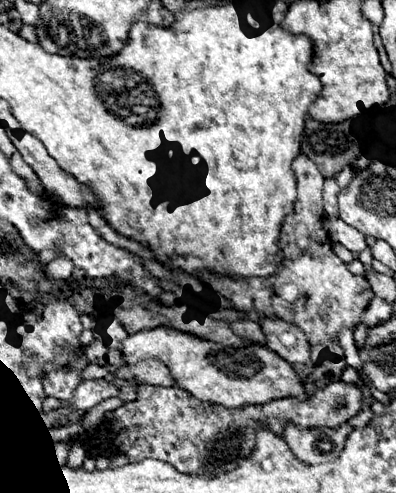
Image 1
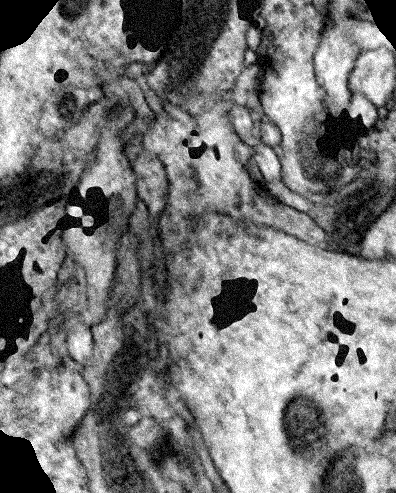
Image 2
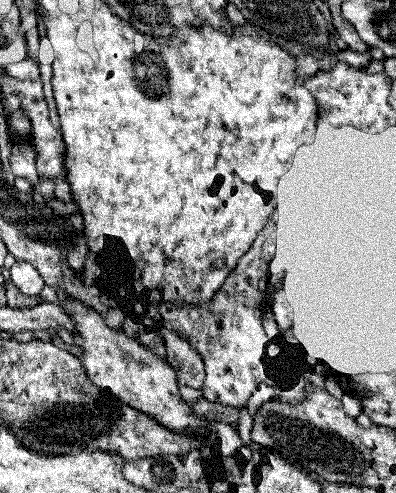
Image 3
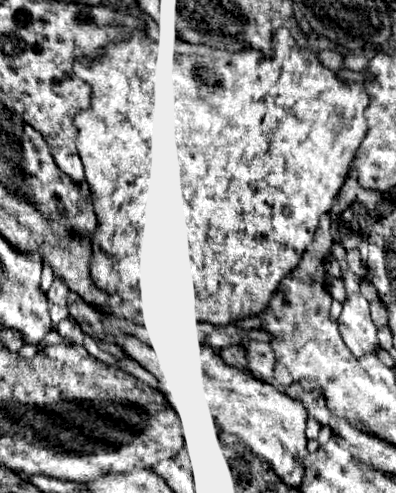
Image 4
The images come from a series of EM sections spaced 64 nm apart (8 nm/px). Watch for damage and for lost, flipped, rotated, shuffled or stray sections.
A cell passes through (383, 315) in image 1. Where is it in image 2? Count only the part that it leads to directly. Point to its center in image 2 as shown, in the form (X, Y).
(250, 78)

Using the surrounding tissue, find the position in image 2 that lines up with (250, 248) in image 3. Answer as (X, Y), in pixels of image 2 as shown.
(272, 225)

